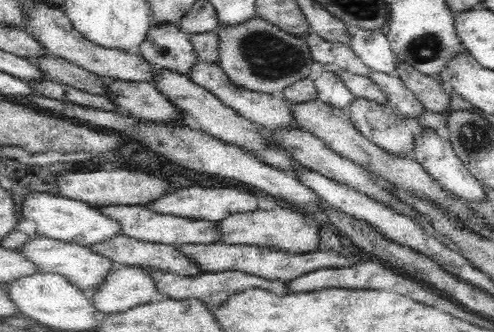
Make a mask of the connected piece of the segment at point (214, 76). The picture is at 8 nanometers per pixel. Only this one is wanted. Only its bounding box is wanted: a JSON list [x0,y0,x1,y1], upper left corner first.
[189,61,297,130]

